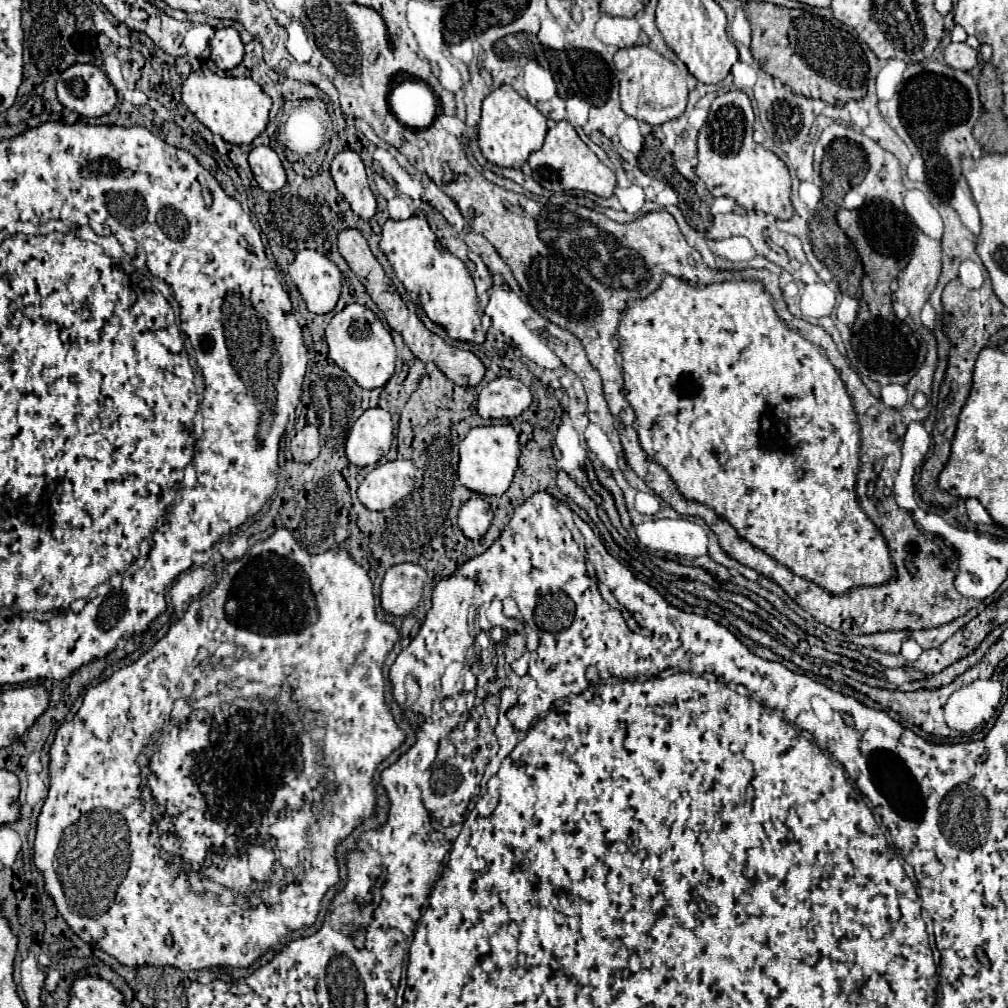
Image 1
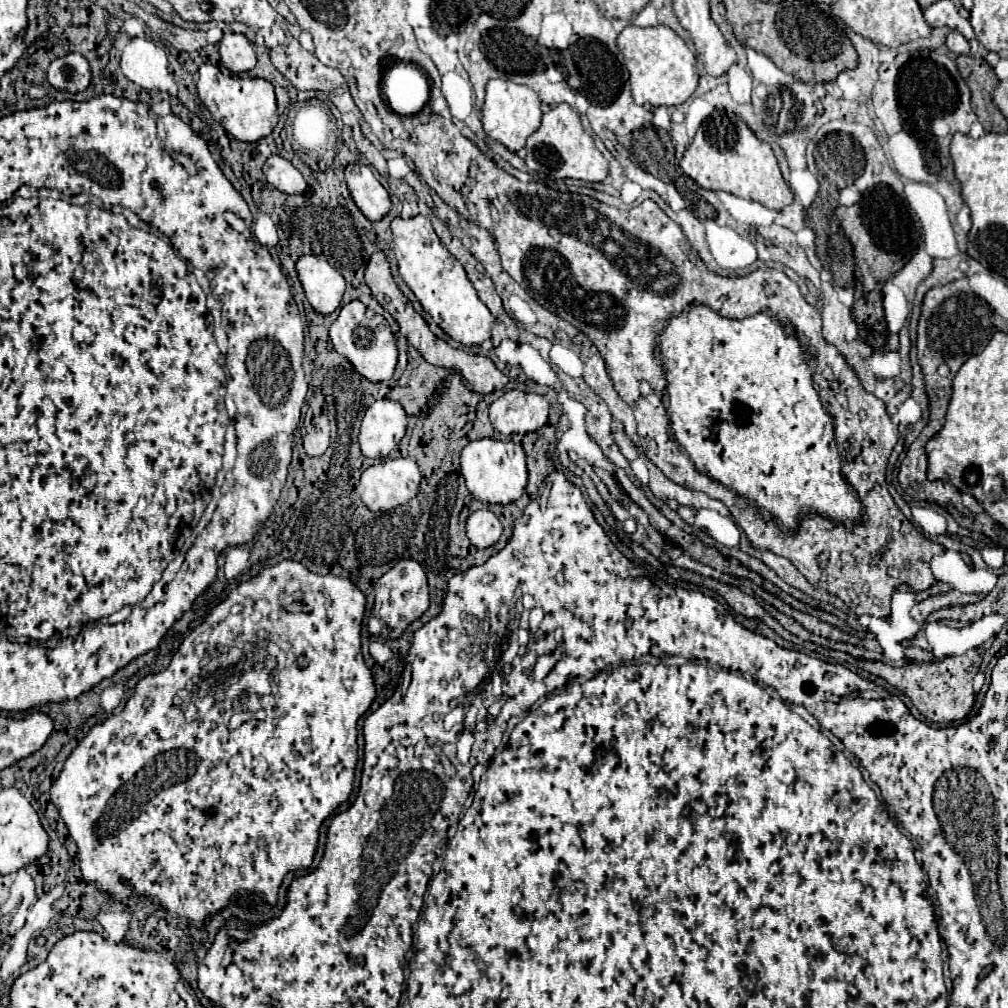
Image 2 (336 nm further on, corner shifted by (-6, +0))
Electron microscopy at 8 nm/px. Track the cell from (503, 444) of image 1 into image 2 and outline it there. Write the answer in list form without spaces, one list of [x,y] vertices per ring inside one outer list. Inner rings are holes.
[[[490,437],[472,441],[462,449],[460,465],[462,465],[462,475],[466,479],[468,491],[474,495],[474,499],[482,503],[500,503],[500,505],[514,503],[524,493],[528,483],[526,455],[520,443],[496,441]]]

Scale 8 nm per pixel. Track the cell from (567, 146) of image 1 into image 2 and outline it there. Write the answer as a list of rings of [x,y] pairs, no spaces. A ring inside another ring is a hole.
[[[560,103],[542,115],[542,125],[534,131],[526,141],[526,165],[530,171],[538,171],[544,175],[560,177],[560,179],[582,179],[588,183],[604,181],[608,175],[608,161],[596,149],[594,139],[582,129],[578,113],[570,109],[570,105]]]

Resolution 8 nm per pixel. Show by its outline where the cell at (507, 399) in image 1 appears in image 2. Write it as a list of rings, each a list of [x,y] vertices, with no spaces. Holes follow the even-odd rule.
[[[508,391],[490,405],[490,421],[502,435],[532,433],[548,421],[548,401],[536,393]]]

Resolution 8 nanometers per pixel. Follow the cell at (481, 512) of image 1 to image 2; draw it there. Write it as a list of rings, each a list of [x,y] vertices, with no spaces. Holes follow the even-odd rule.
[[[480,509],[468,517],[466,535],[474,547],[486,549],[486,547],[492,547],[500,539],[502,525],[492,511]]]

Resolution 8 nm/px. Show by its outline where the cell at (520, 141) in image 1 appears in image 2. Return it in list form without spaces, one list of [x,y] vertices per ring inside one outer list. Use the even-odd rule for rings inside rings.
[[[490,79],[486,83],[486,101],[482,107],[482,125],[488,137],[494,141],[500,141],[506,145],[510,151],[518,151],[526,145],[526,139],[540,127],[542,119],[542,103],[538,95],[526,87],[518,85],[514,81],[504,81],[504,79]]]

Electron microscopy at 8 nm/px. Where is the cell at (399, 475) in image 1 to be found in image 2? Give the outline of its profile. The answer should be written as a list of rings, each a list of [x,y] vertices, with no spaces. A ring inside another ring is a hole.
[[[388,459],[362,473],[358,493],[370,511],[388,511],[416,497],[420,479],[414,459]]]

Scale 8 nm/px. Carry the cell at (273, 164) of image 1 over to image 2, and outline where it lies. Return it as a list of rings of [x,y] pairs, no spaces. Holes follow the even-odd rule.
[[[270,155],[264,163],[264,175],[270,185],[274,185],[278,191],[288,193],[288,195],[298,195],[304,193],[306,181],[302,173],[284,157],[280,155]]]

